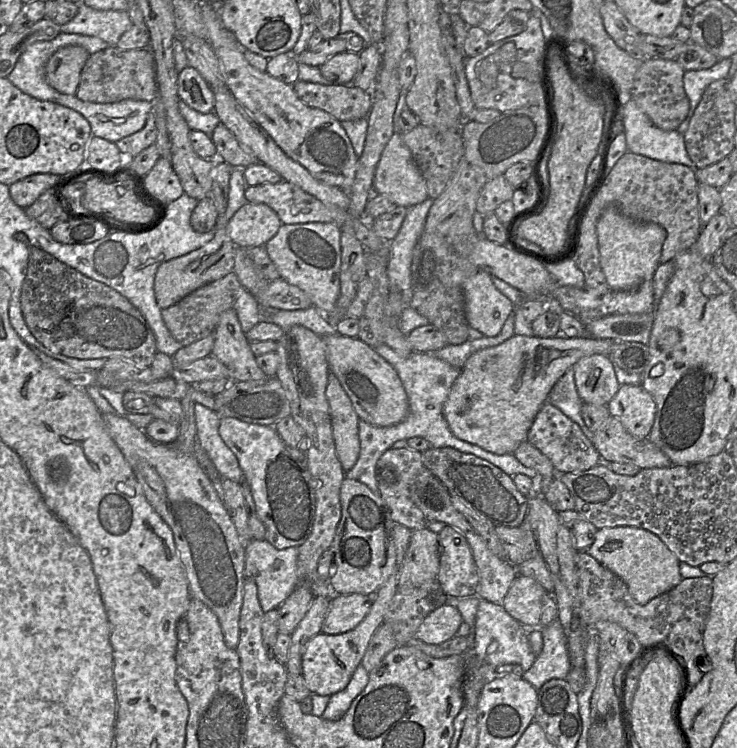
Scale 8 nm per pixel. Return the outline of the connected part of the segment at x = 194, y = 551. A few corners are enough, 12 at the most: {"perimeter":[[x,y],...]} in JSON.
{"perimeter":[[125,416],[107,432],[173,533],[191,598],[236,649],[245,547],[179,436],[152,441]]}

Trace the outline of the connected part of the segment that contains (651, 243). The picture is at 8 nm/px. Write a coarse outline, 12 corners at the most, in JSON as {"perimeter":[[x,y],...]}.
{"perimeter":[[613,206],[597,222],[606,283],[653,279],[666,231]]}

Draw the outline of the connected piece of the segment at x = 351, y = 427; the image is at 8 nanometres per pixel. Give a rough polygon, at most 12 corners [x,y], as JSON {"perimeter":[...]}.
{"perimeter":[[329,372],[329,404],[336,454],[344,472],[360,453],[359,417]]}

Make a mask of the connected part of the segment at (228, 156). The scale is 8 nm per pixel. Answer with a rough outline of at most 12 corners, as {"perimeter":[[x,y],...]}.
{"perimeter":[[219,124],[210,136],[216,158],[234,168],[257,163]]}

